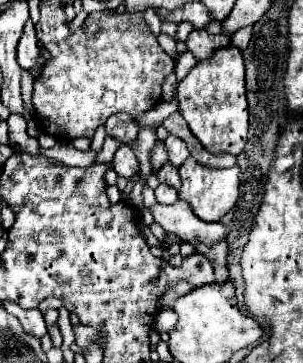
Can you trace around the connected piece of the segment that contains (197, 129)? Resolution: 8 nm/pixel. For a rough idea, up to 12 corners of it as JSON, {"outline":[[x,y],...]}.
{"outline":[[235,45],[177,85],[179,113],[211,153],[247,141],[245,67]]}

